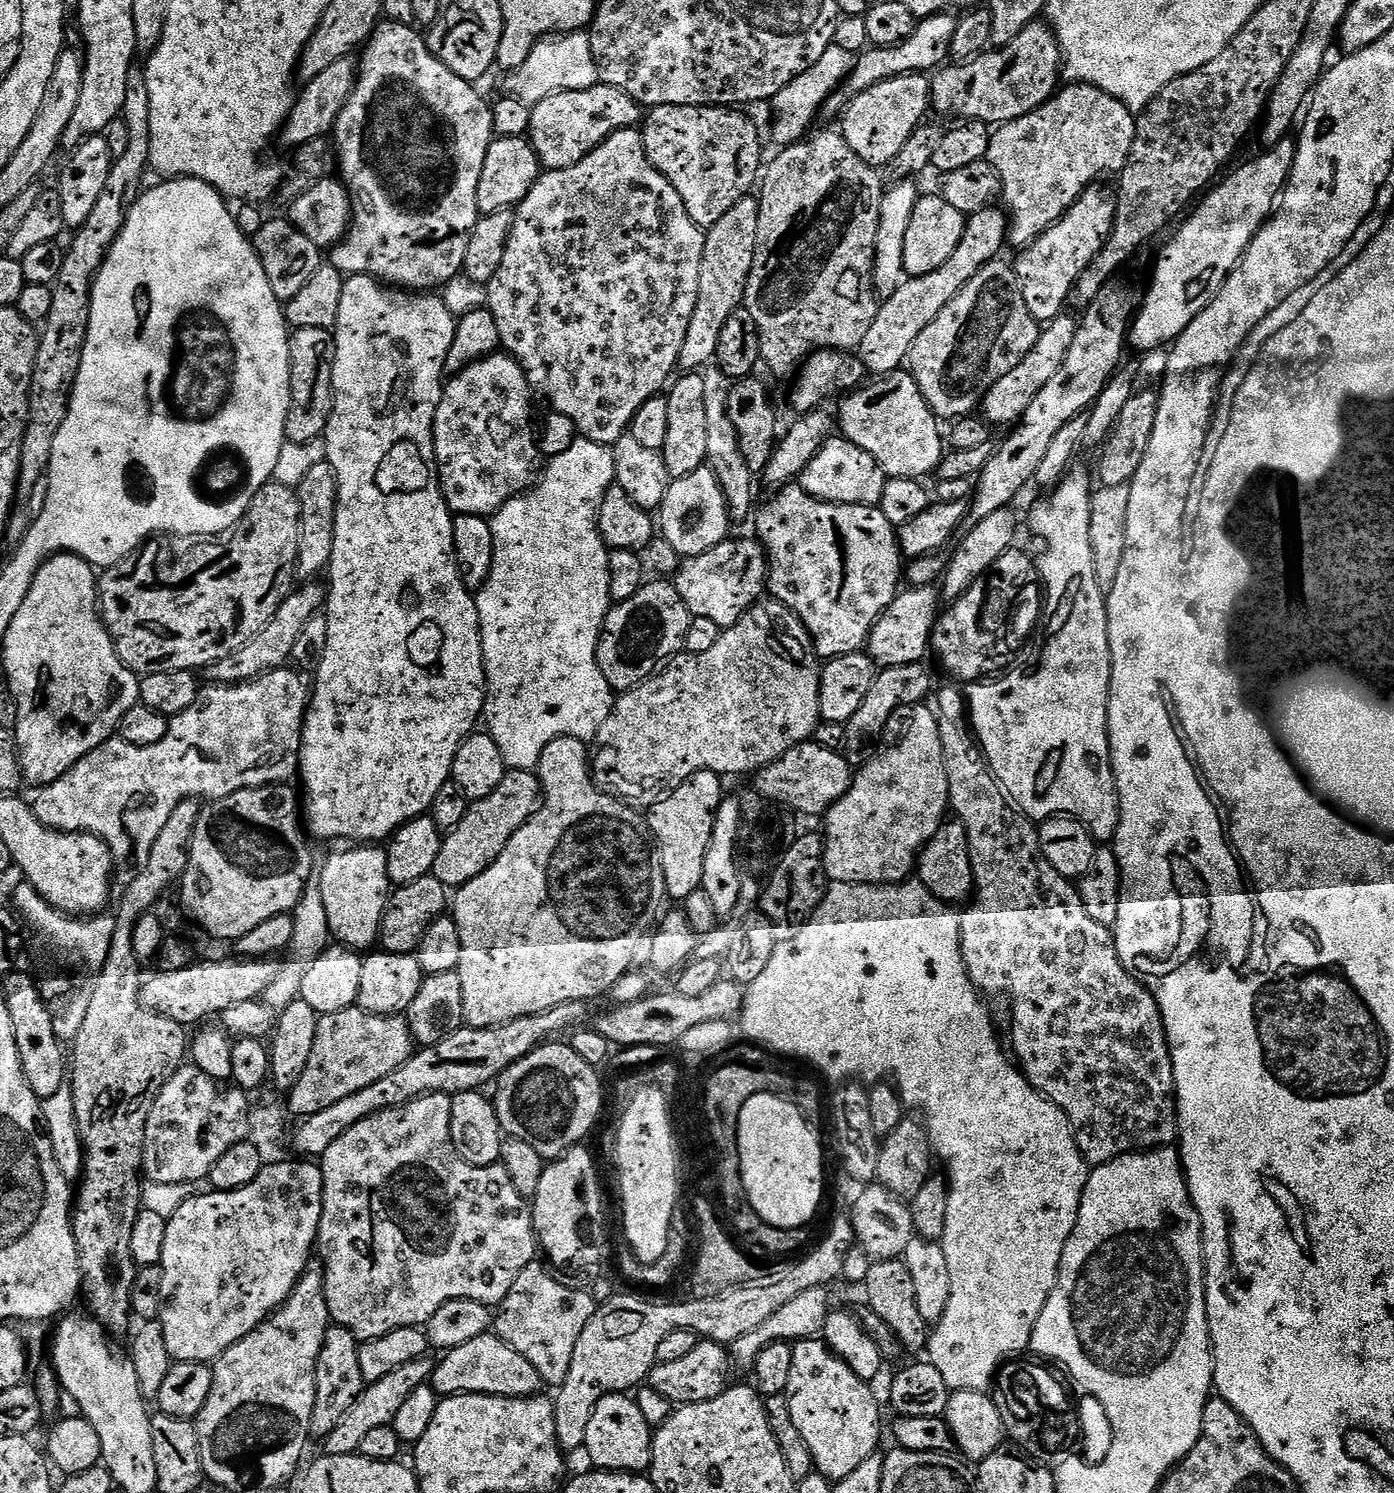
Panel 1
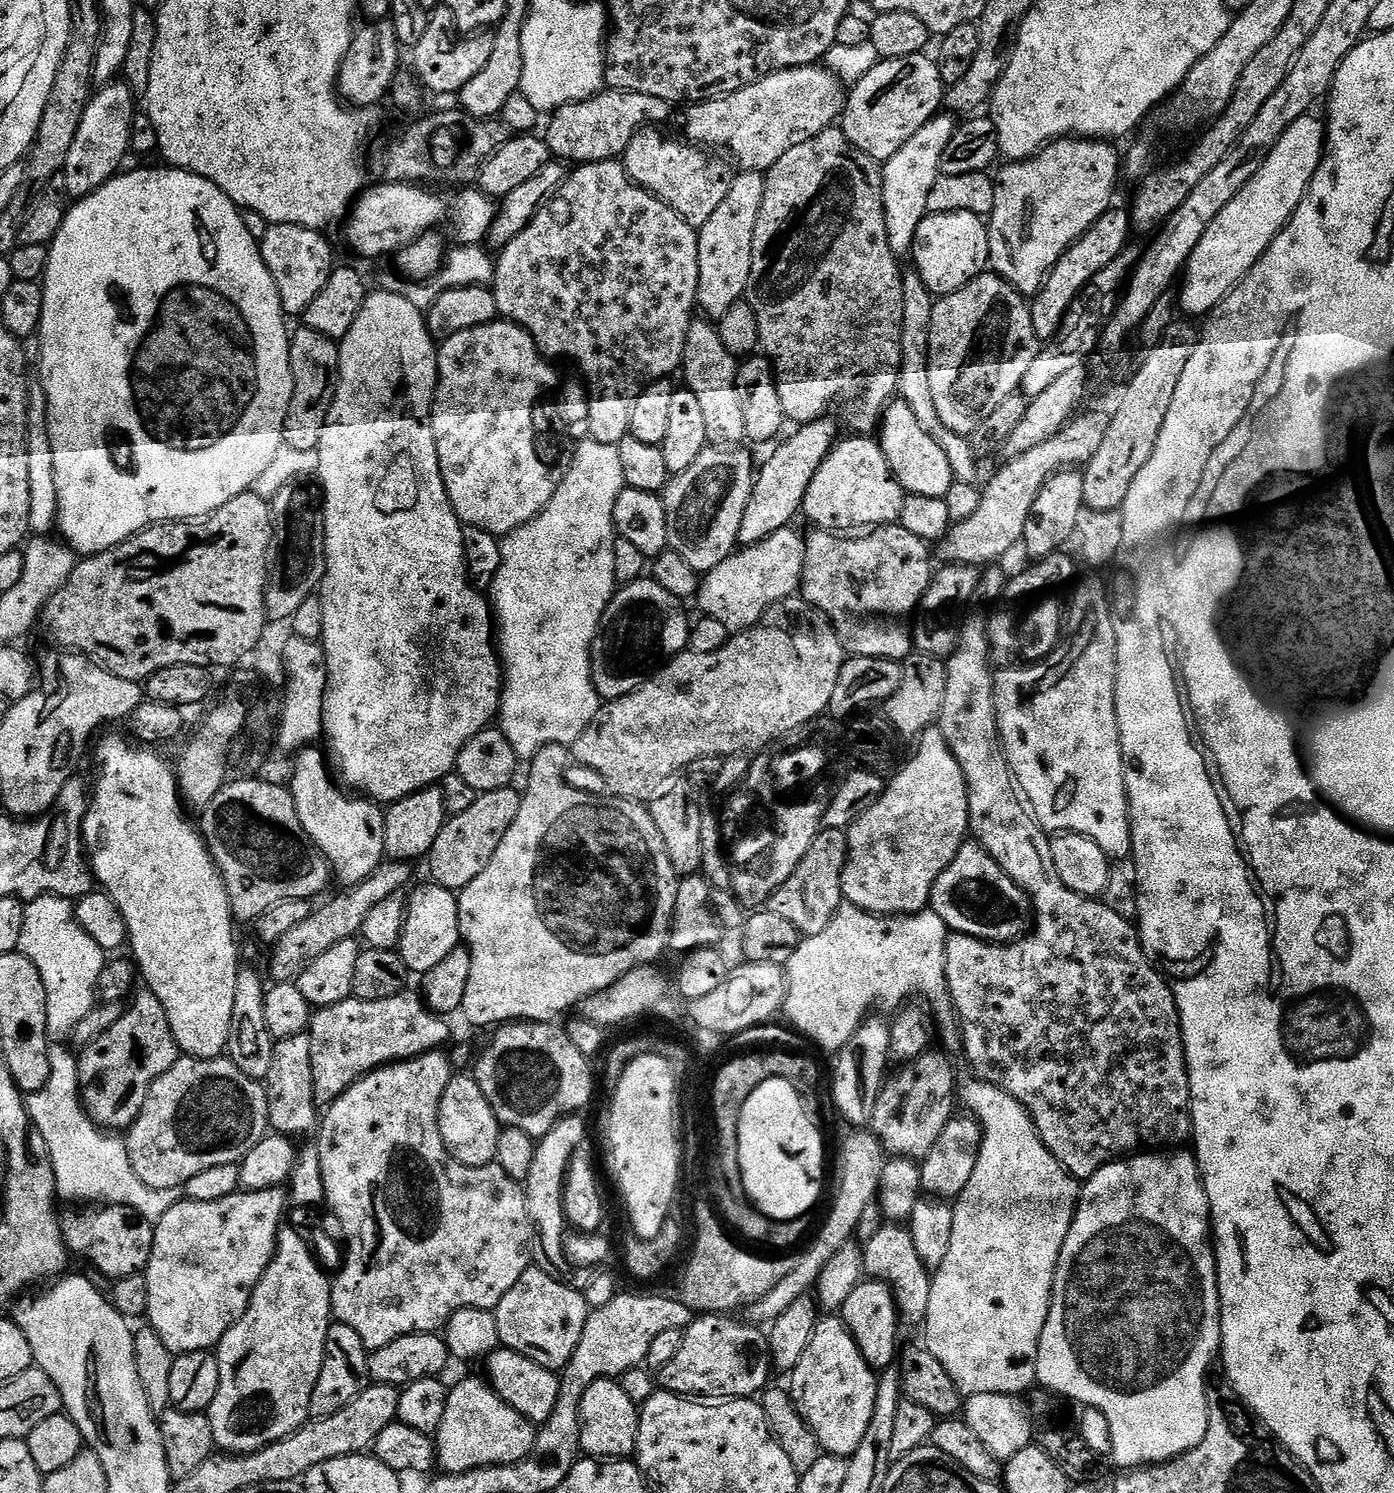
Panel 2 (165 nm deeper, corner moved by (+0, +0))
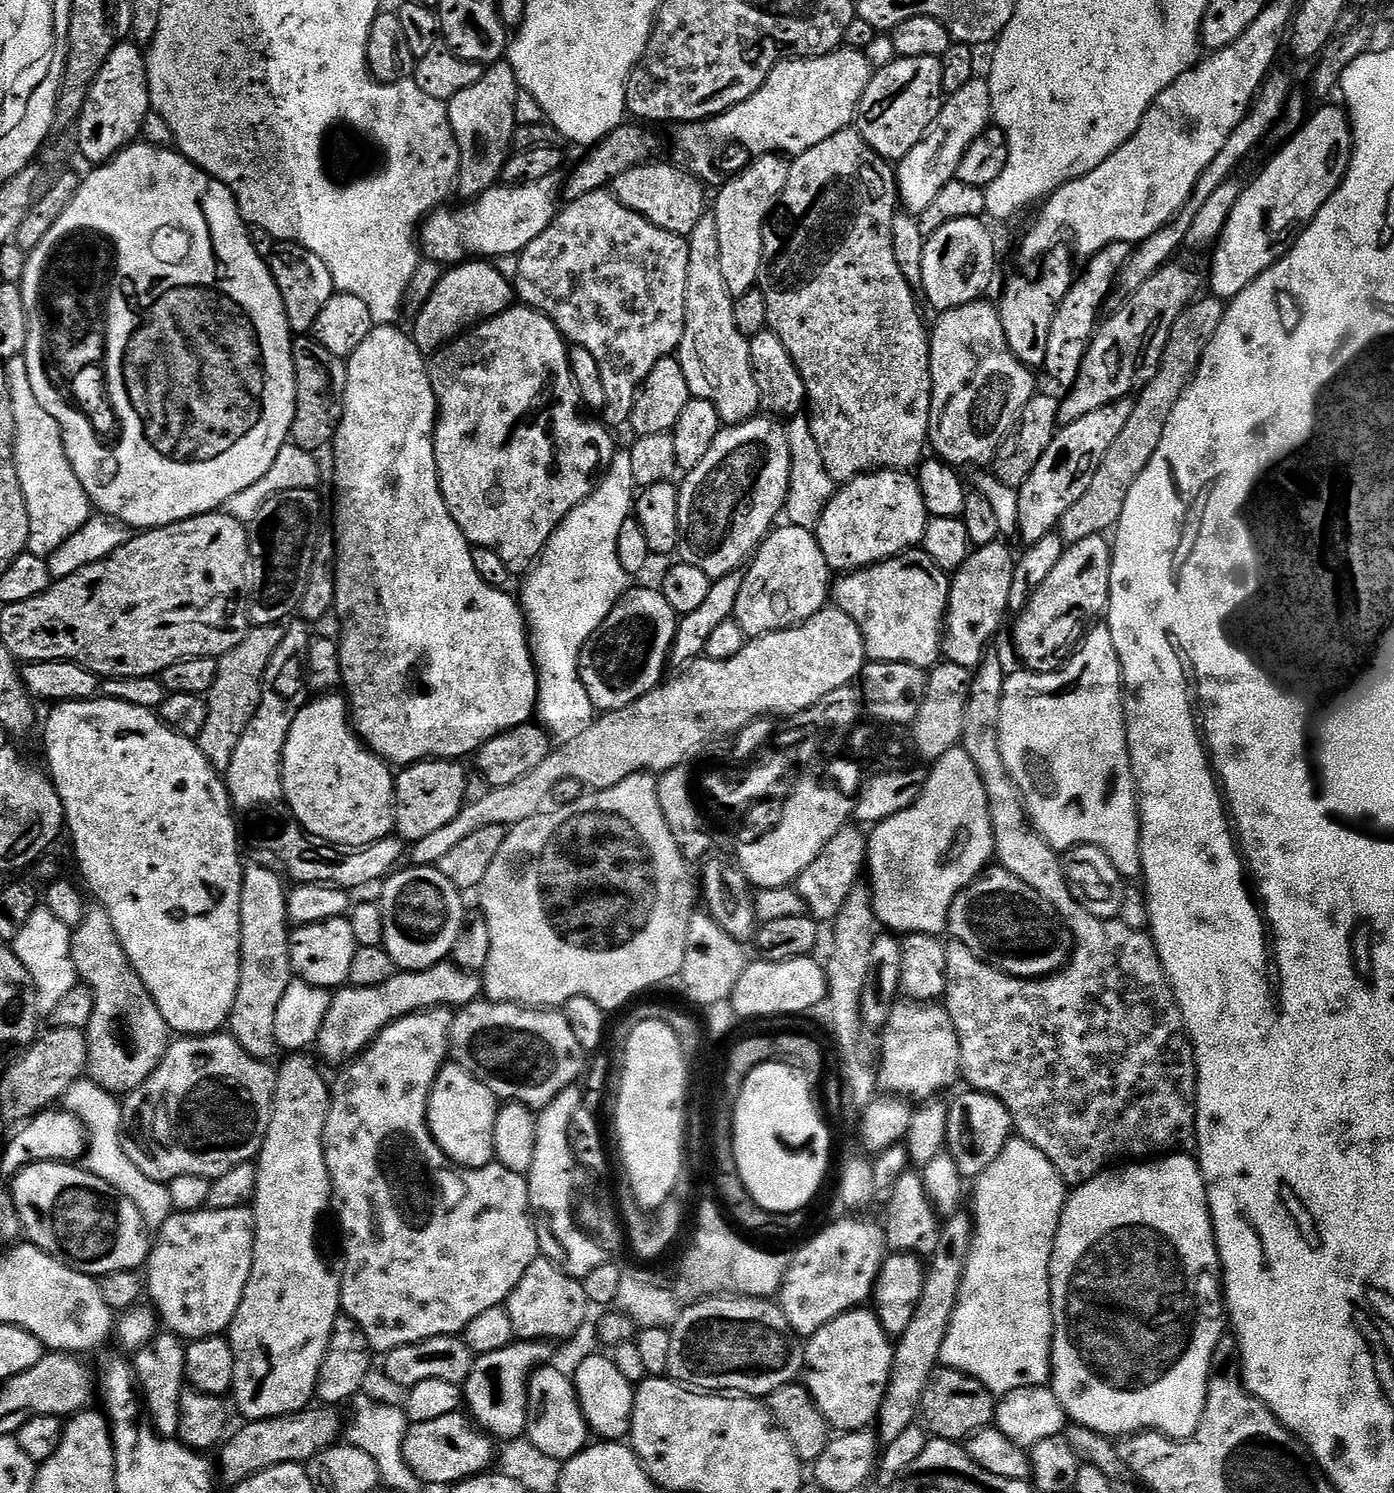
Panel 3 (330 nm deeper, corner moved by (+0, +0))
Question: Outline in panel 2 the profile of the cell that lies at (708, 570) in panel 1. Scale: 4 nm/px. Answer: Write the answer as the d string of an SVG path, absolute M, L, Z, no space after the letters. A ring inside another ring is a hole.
M783 528L762 542L741 547L718 562L714 570L703 573L700 591L694 597L695 603L700 603L699 611L735 634L753 628L772 604L795 597L800 592L805 550L804 536L794 529Z

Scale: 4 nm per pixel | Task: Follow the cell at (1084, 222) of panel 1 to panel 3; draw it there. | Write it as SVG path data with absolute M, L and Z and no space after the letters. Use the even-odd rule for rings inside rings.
M1117 240L1110 242L1110 246L1102 246L1098 254L1087 257L1085 264L1088 265L1081 272L1079 269L1066 298L1062 298L1062 306L1058 306L1054 322L1050 322L1050 338L1046 341L1046 360L1042 369L1043 375L1048 375L1060 390L1075 386L1088 347L1092 344L1092 337L1096 335L1096 329L1101 323L1100 311L1105 311L1108 295L1133 251L1133 245Z

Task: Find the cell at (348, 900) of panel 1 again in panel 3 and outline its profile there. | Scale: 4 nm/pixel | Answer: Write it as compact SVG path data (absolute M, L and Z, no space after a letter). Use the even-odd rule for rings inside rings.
M317 695L298 710L282 758L283 799L309 837L341 850L368 848L393 835L396 781L393 769L357 736L347 699L336 695Z

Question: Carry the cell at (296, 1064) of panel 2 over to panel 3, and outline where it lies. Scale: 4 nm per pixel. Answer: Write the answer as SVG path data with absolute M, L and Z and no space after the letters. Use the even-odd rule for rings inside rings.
M292 1054L287 1059L276 1073L272 1121L266 1130L262 1150L254 1161L256 1192L250 1207L256 1233L250 1278L238 1314L234 1314L234 1322L226 1333L228 1345L234 1350L234 1382L230 1396L236 1399L236 1408L245 1421L290 1416L293 1412L303 1412L313 1403L330 1334L342 1312L341 1277L324 1265L316 1249L316 1227L320 1224L320 1215L329 1211L332 1198L332 1183L324 1157L324 1131L332 1101L330 1084L316 1069L317 1061L312 1061L308 1054Z

